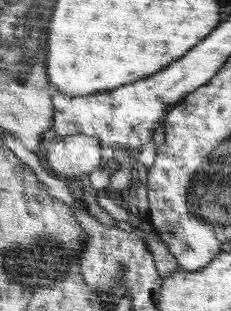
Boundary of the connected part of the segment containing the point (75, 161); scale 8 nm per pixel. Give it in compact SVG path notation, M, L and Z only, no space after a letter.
M66 135L56 138L54 144L50 146L50 150L46 152L46 164L50 166L50 172L64 179L68 176L70 179L73 176L82 177L84 180L91 174L95 168L98 168L103 160L103 142L98 137L88 137L83 135Z

